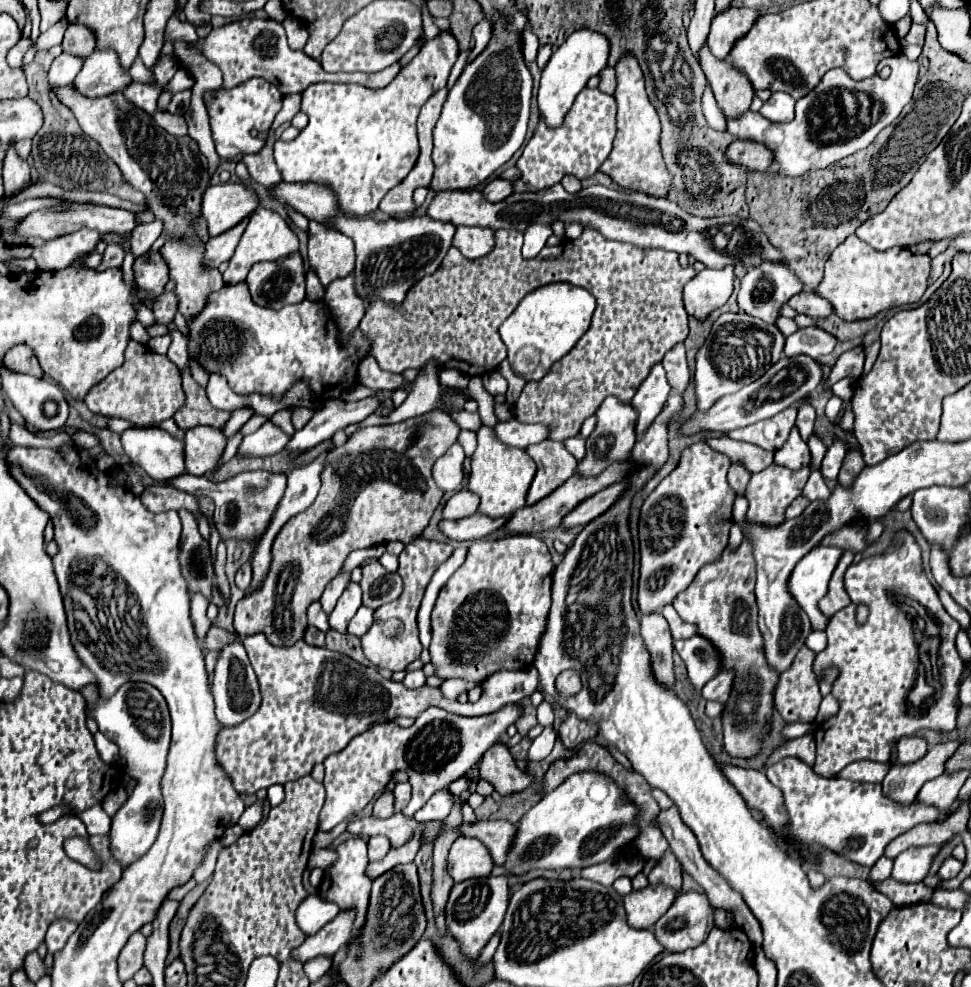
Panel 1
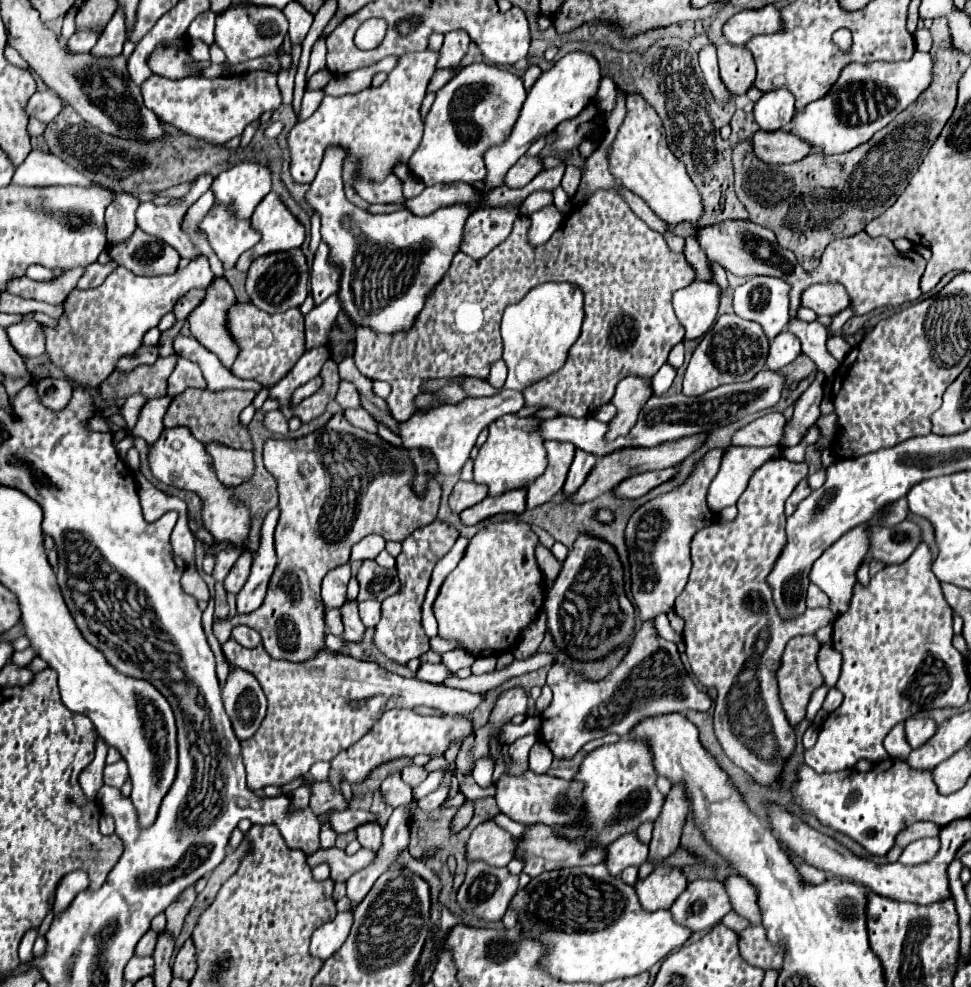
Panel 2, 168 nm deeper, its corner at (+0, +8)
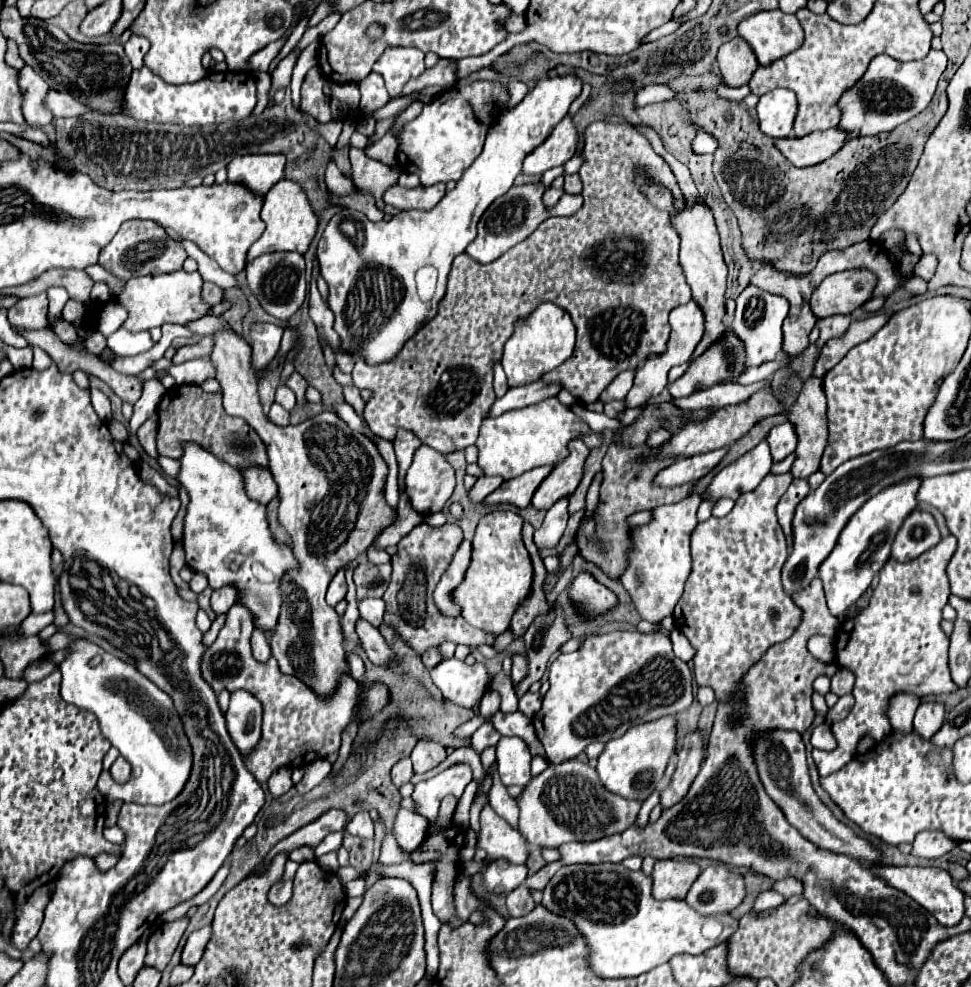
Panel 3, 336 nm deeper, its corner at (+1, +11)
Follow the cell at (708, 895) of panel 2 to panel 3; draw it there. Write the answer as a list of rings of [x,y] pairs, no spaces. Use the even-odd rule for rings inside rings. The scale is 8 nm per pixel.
[[[713,865],[701,871],[685,901],[701,915],[729,913],[745,899],[745,879],[727,865]]]

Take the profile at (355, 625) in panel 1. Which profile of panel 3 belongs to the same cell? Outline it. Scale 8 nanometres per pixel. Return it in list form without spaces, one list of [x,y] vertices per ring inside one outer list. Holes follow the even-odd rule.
[[[363,599],[359,603],[359,611],[361,611],[361,617],[365,621],[369,621],[373,627],[379,627],[383,623],[383,613],[385,613],[385,603],[381,599]]]

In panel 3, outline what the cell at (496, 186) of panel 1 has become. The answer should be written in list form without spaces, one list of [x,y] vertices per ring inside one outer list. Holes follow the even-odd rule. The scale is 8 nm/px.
[[[573,115],[563,117],[553,133],[547,137],[543,145],[539,145],[533,153],[529,153],[523,161],[523,173],[527,175],[543,175],[547,169],[565,165],[579,147],[579,131],[573,121]]]

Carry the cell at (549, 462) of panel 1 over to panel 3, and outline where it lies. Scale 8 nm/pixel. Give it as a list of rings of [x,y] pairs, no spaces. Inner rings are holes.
[[[575,439],[569,445],[569,457],[559,463],[535,491],[531,501],[533,507],[547,511],[551,509],[551,505],[555,505],[555,501],[559,501],[559,497],[569,497],[577,489],[589,451],[581,439]]]

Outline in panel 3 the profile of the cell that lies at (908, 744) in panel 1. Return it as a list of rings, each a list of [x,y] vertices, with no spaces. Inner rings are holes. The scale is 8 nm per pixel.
[[[927,701],[927,703],[919,705],[919,709],[915,713],[913,727],[923,739],[931,739],[941,729],[943,721],[945,721],[945,705]]]

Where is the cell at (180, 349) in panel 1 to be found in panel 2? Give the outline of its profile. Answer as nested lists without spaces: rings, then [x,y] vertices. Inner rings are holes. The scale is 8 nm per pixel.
[[[176,354],[178,356],[178,364],[174,368],[174,372],[170,374],[168,378],[168,396],[174,398],[178,396],[180,392],[184,392],[186,388],[190,386],[196,386],[196,388],[206,388],[206,382],[202,378],[202,372],[200,372],[200,366],[196,362],[190,362],[186,360],[184,356]]]

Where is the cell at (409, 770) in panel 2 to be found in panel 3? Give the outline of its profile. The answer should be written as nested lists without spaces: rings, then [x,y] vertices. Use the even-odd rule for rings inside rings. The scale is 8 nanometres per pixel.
[[[421,739],[415,745],[413,753],[411,753],[411,761],[413,761],[415,773],[425,773],[425,771],[433,769],[445,757],[447,757],[445,747],[441,743],[437,743],[437,741],[431,741],[431,739]]]

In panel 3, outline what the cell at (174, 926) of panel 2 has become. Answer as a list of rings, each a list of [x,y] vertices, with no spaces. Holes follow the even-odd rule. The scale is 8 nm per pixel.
[[[181,917],[177,921],[163,923],[161,927],[157,927],[147,941],[145,965],[155,967],[157,971],[163,971],[167,967],[167,963],[171,961],[171,955],[177,949],[187,925],[189,925],[189,919]]]

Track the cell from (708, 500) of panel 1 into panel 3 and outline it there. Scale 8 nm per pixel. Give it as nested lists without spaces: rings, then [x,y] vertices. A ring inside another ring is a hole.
[[[691,495],[679,503],[673,505],[661,505],[657,509],[653,509],[653,521],[649,525],[643,527],[635,527],[631,533],[631,541],[633,541],[633,551],[629,553],[629,567],[621,577],[621,585],[629,591],[633,603],[637,605],[637,611],[641,613],[641,617],[649,623],[659,623],[665,617],[673,615],[673,609],[683,593],[683,585],[691,573],[691,549],[689,549],[689,539],[693,529],[697,527],[697,507],[699,507],[701,499],[699,495]]]

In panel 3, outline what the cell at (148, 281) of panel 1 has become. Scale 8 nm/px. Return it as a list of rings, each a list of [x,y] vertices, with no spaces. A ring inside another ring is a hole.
[[[125,221],[117,235],[103,247],[99,253],[99,265],[103,265],[107,271],[111,271],[115,277],[127,281],[131,277],[139,275],[159,275],[159,273],[173,273],[183,267],[183,261],[187,259],[187,253],[181,245],[175,245],[171,237],[153,221]]]

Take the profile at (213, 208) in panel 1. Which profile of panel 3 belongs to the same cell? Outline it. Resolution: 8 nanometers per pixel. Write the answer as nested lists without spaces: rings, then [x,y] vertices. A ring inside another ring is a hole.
[[[283,155],[235,157],[227,165],[227,181],[243,183],[253,193],[265,195],[283,177],[285,161]]]

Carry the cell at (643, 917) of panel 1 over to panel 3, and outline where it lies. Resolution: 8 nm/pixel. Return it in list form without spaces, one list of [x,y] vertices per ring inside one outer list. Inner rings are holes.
[[[663,859],[653,869],[653,895],[657,899],[685,899],[701,867],[691,859]]]

